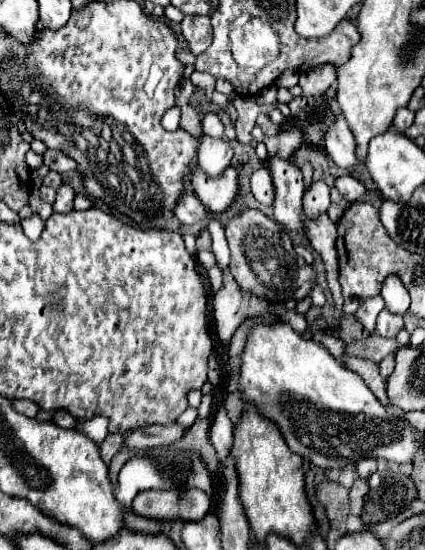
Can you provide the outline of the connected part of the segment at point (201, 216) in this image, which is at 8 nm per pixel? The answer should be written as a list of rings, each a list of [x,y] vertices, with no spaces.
[[[185,190],[185,194],[181,196],[181,202],[175,208],[175,216],[177,216],[179,222],[201,222],[201,220],[207,220],[211,214],[197,200],[195,194],[191,194],[191,192]]]

